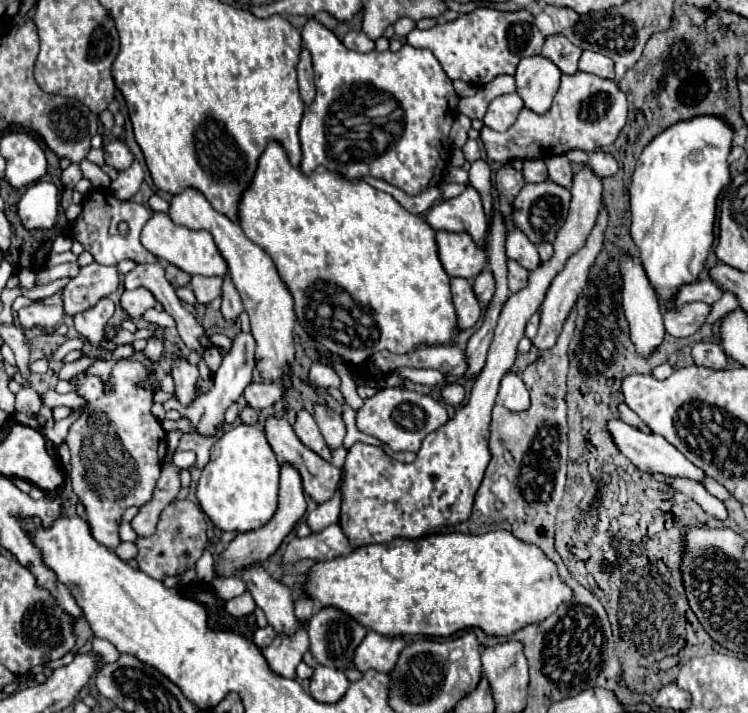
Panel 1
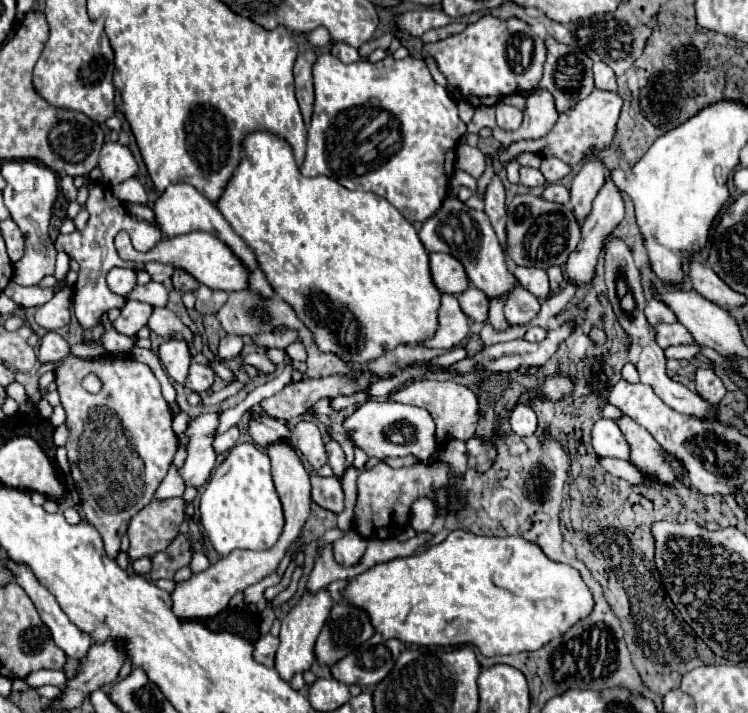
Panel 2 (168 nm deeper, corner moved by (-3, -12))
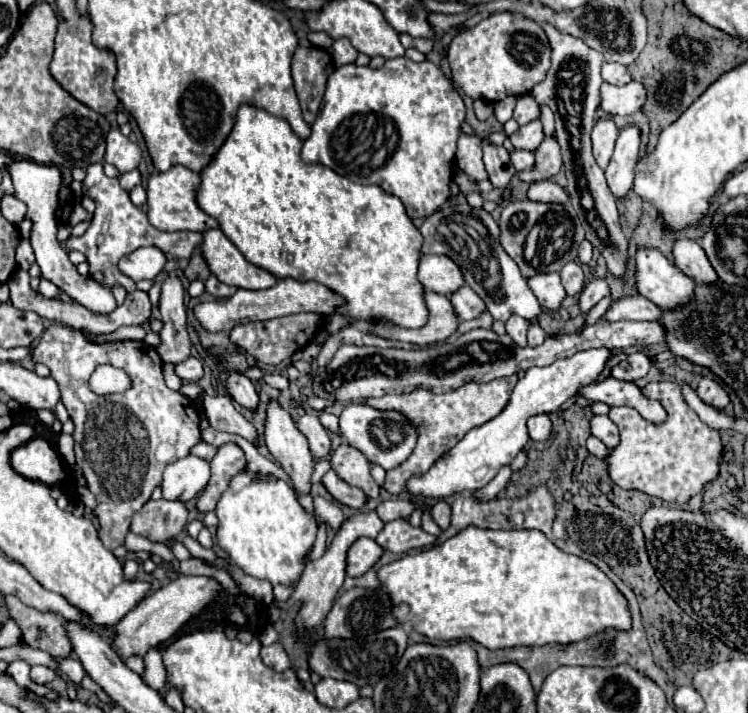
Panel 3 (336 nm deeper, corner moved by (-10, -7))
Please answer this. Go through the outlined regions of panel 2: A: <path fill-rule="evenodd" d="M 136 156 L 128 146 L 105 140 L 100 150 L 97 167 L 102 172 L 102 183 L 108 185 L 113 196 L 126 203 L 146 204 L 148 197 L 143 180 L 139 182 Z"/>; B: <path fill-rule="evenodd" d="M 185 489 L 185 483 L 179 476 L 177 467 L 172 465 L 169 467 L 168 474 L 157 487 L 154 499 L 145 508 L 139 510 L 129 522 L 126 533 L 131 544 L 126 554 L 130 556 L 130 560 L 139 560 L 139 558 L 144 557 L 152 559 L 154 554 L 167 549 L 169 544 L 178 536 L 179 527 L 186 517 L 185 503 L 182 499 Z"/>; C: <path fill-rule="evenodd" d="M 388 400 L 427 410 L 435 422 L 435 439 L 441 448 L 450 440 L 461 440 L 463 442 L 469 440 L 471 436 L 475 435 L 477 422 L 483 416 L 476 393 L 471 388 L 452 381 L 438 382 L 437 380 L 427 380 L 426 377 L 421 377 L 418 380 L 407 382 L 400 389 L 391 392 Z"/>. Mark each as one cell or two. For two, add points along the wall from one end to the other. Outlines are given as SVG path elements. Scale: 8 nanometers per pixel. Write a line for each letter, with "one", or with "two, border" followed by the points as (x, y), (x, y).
A: two, border (137, 176), (129, 177), (110, 187)
B: two, border (181, 497), (167, 498), (154, 499)
C: one

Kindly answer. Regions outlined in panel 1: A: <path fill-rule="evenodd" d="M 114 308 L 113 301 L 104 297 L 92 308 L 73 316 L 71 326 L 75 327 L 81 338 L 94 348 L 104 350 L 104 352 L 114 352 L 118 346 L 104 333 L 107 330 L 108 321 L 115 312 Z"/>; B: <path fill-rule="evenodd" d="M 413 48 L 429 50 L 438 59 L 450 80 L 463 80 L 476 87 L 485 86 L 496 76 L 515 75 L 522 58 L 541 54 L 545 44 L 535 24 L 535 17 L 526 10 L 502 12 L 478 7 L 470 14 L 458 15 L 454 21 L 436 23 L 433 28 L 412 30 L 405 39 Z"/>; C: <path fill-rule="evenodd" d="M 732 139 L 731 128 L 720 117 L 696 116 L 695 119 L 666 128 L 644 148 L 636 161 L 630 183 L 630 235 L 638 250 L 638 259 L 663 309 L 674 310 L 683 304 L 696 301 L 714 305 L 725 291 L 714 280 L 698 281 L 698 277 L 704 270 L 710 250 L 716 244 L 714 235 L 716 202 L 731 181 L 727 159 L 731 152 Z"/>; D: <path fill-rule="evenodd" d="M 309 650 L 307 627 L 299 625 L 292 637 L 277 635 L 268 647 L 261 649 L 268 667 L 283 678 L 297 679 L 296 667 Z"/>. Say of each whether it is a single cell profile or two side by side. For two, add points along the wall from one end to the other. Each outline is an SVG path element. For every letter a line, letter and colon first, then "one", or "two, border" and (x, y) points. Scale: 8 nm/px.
A: one
B: one
C: two, border (697, 281), (686, 283), (679, 289), (674, 302), (677, 306)
D: one

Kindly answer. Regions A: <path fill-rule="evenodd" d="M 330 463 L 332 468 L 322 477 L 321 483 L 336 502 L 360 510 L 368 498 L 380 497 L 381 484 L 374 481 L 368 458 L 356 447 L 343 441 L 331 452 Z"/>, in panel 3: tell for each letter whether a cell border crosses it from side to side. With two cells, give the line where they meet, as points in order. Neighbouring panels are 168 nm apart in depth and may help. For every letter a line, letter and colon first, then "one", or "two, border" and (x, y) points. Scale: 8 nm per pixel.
A: two, border (331, 469), (351, 485), (357, 486), (367, 498)

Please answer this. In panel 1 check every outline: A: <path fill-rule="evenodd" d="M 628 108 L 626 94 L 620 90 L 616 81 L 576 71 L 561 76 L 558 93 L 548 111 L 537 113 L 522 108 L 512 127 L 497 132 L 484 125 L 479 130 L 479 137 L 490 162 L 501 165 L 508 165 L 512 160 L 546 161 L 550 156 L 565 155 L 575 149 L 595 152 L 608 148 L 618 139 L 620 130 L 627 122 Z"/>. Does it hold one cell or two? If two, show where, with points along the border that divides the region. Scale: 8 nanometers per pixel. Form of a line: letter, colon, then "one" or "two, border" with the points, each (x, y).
A: one

